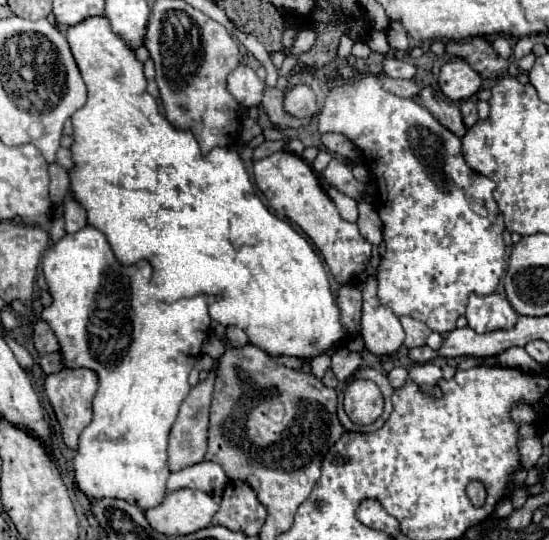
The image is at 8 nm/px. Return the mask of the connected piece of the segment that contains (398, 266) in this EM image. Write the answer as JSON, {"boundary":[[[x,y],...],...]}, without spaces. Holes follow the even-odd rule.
{"boundary":[[[364,76],[360,78],[358,82],[352,82],[352,84],[346,84],[346,86],[340,86],[340,88],[334,88],[328,92],[326,96],[326,102],[324,102],[324,108],[318,116],[318,130],[324,134],[324,132],[336,132],[336,134],[344,134],[348,136],[362,152],[364,152],[364,158],[366,158],[366,166],[376,182],[376,188],[378,188],[378,214],[380,214],[380,220],[384,224],[384,246],[386,246],[386,256],[382,258],[382,266],[378,266],[378,300],[386,306],[390,306],[394,310],[396,316],[412,316],[420,322],[424,322],[428,328],[432,328],[434,332],[440,332],[440,334],[448,334],[450,330],[456,328],[456,320],[458,316],[462,316],[466,312],[466,302],[468,302],[468,294],[476,292],[480,296],[486,296],[486,294],[492,294],[504,274],[504,268],[506,268],[506,244],[502,240],[502,232],[504,232],[504,220],[502,220],[502,214],[498,210],[498,204],[494,202],[492,198],[492,192],[496,188],[496,182],[474,172],[464,156],[462,156],[462,150],[460,150],[460,138],[456,134],[452,134],[450,130],[446,130],[424,106],[420,106],[416,100],[410,100],[410,98],[398,98],[390,92],[386,92],[382,88],[382,82],[376,78],[376,76]],[[470,200],[478,206],[484,206],[486,208],[486,216],[478,216],[474,210],[472,210],[472,204]]]}

